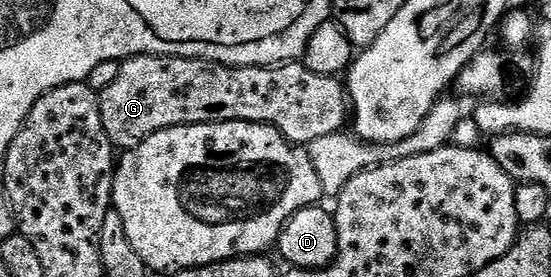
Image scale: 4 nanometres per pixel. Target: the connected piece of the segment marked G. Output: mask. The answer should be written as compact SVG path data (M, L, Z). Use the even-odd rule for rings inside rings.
M133 55L130 59L122 60L119 63L117 77L105 89L98 92L99 116L101 125L109 137L109 141L119 149L130 149L136 147L142 139L148 139L153 133L164 131L170 127L188 127L198 123L232 123L233 120L245 121L246 123L263 123L267 127L280 132L284 139L292 145L306 145L317 141L317 137L329 137L340 130L339 122L343 119L343 107L345 111L345 99L343 87L338 78L321 73L313 73L302 62L292 61L274 67L226 67L223 63L210 63L204 59L181 59L174 55Z

